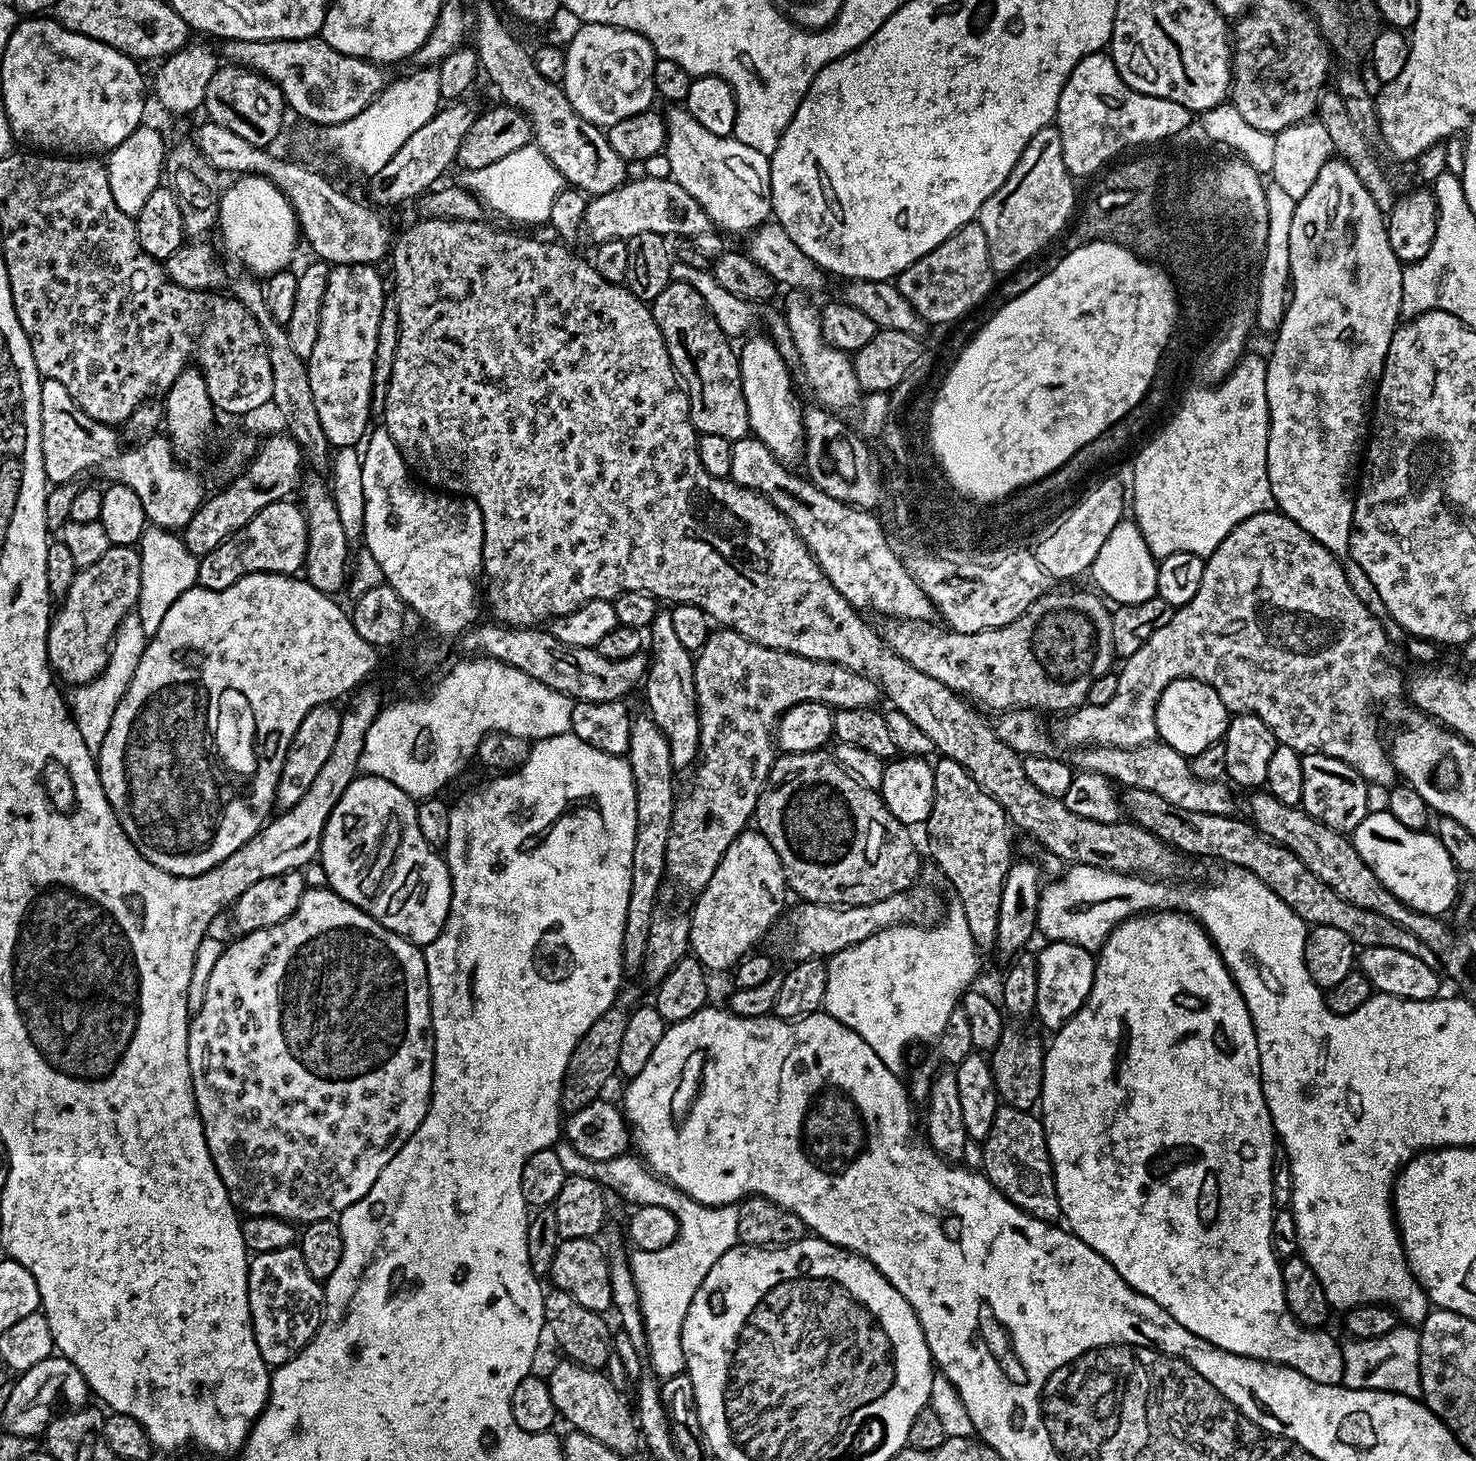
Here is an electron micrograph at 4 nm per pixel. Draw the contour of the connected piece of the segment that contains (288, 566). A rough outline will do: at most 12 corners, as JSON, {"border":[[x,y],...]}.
{"border":[[291,499],[258,510],[199,557],[198,584],[304,567],[308,523]]}

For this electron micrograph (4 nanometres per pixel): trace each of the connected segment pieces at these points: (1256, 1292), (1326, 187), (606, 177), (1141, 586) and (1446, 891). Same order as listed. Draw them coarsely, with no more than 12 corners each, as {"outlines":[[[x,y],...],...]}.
{"outlines":[[[1199,920],[1098,950],[1042,1056],[1067,1231],[1343,1385],[1270,1242],[1250,1010]],[[1333,158],[1267,357],[1275,507],[1349,555],[1402,274]],[[488,4],[474,12],[479,67],[527,116],[533,141],[585,195],[627,181],[605,131]],[[1135,519],[1110,530],[1090,576],[1113,605],[1157,595],[1157,557]],[[1372,810],[1350,839],[1406,907],[1453,911],[1458,869],[1431,831]]]}

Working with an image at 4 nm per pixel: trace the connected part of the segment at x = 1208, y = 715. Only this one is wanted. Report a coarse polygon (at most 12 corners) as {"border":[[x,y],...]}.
{"border":[[1175,680],[1156,735],[1195,758],[1219,744],[1230,713],[1201,680]]}

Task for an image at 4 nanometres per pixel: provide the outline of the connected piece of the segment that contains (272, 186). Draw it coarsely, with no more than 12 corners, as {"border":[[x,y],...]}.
{"border":[[276,183],[220,193],[218,231],[240,264],[291,265],[298,223]]}

